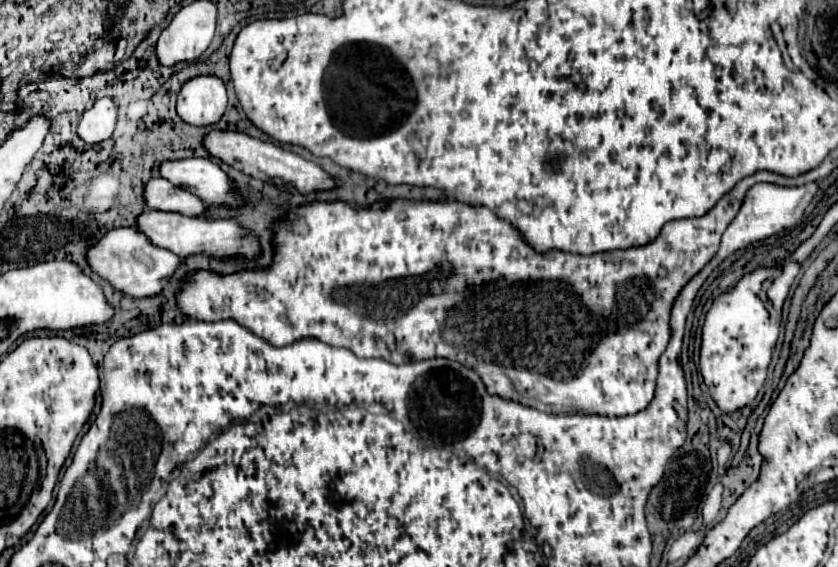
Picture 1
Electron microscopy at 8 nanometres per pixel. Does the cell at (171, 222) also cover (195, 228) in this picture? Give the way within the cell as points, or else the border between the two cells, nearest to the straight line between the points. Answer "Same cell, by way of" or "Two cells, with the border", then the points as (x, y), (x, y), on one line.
Same cell, by way of (179, 232)

